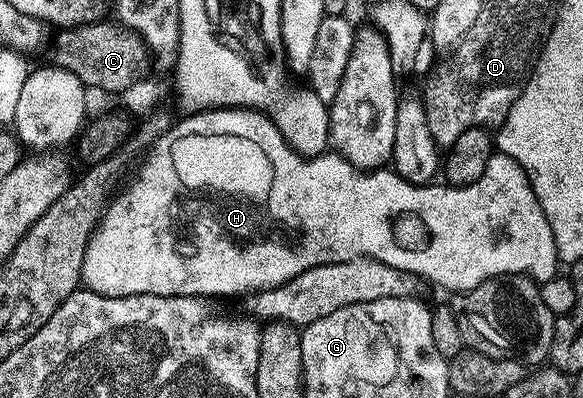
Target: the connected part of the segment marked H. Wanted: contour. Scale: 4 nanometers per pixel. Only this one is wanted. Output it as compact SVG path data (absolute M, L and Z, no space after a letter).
M260 109L198 111L184 117L188 119L181 118L157 140L139 164L140 176L109 202L103 219L93 232L85 251L83 286L89 291L96 291L99 295L108 295L111 299L121 299L127 295L240 295L251 287L271 289L280 286L281 283L289 283L291 279L304 271L309 271L311 267L321 267L327 263L345 263L351 259L377 259L394 269L408 271L421 280L429 279L448 291L460 291L459 293L466 293L482 285L482 281L493 279L496 275L527 275L540 281L557 278L558 260L554 233L550 233L550 221L546 221L546 213L542 213L542 205L538 205L538 197L528 184L527 173L522 169L522 165L518 165L518 161L514 161L514 157L493 153L486 165L486 173L482 173L478 181L468 183L464 187L417 185L406 181L392 169L362 171L359 167L353 167L339 153L302 156L284 142L277 124L264 115L267 114Z

